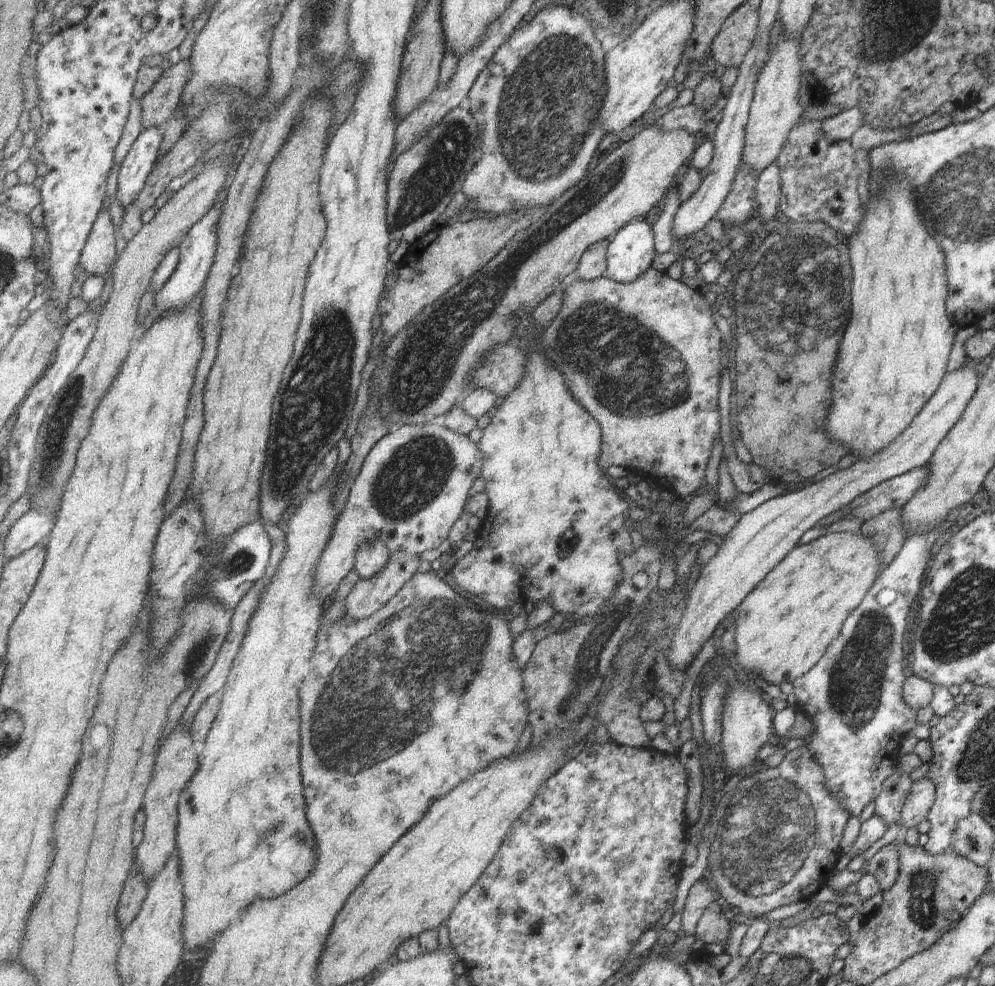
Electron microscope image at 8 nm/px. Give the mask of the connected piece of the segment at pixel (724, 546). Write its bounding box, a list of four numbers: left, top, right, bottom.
[669,361,979,670]

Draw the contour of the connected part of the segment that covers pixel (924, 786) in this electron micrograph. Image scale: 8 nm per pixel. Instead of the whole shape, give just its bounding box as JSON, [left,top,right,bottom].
[901,777,936,829]

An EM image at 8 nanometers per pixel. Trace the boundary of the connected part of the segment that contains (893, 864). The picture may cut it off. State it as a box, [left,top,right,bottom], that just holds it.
[867,843,899,891]

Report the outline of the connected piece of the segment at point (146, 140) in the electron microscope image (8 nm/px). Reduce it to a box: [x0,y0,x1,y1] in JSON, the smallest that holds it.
[117,127,164,214]

